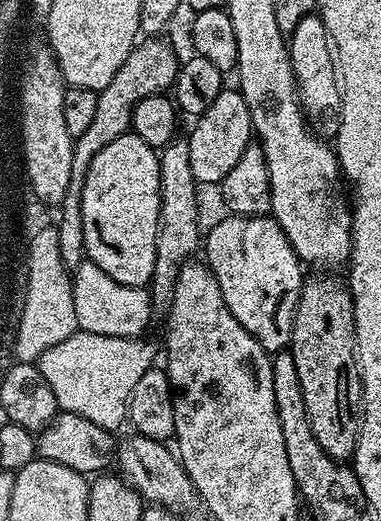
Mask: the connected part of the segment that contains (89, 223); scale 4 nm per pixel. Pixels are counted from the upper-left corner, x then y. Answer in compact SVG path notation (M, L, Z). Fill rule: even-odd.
M128 131L124 135L120 135L120 139L112 139L112 143L108 143L108 147L104 147L104 151L100 151L100 155L96 155L96 159L92 159L92 163L88 167L88 175L84 179L82 222L84 223L84 247L88 260L96 263L96 267L100 267L100 271L104 271L104 275L112 275L112 279L116 279L116 283L124 283L128 287L149 286L151 279L154 278L154 268L156 267L156 235L158 234L159 219L160 163L158 162L158 153L151 145L144 143L144 139L140 139L134 132Z

